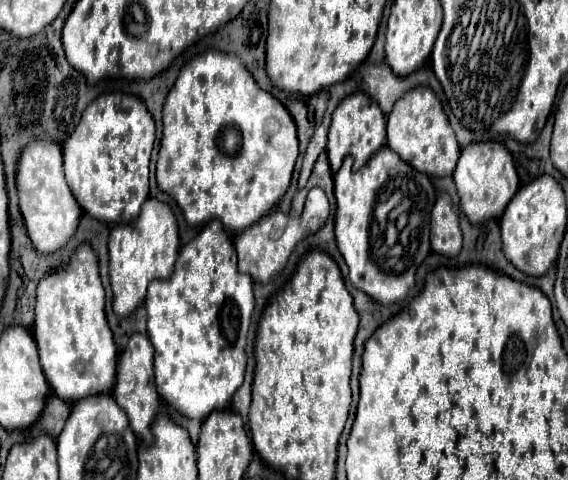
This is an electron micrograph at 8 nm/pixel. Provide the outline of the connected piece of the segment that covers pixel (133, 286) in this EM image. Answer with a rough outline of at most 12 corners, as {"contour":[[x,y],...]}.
{"contour":[[148,198],[110,230],[112,306],[130,316],[148,284],[174,270],[168,204]]}

